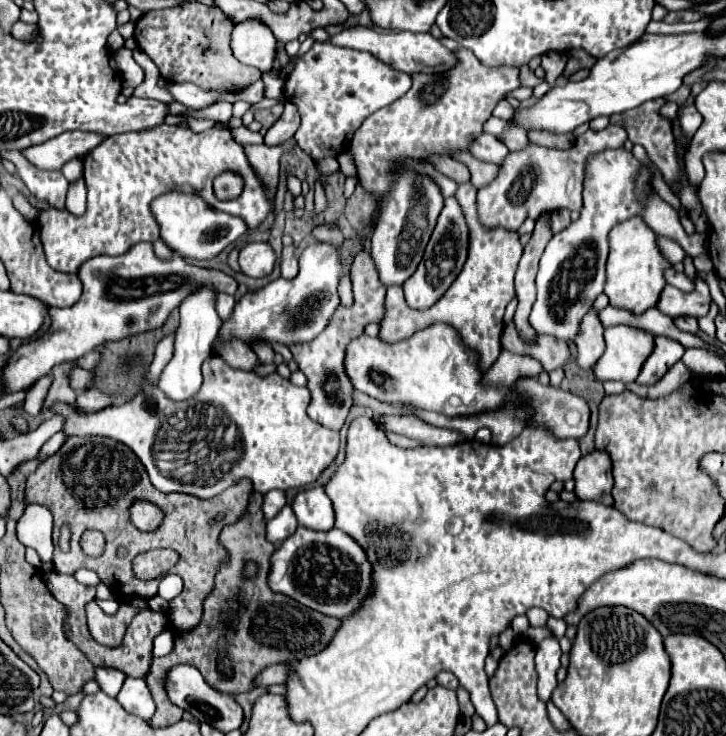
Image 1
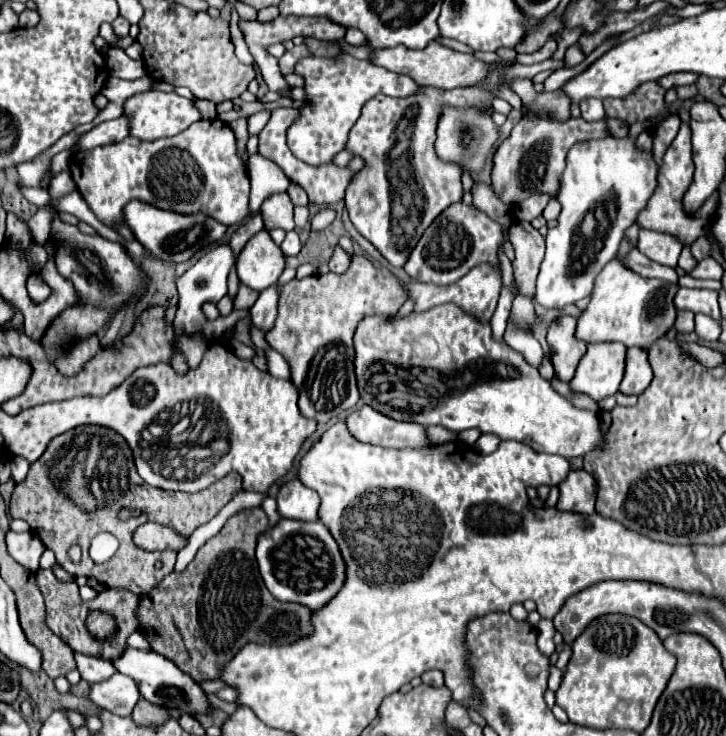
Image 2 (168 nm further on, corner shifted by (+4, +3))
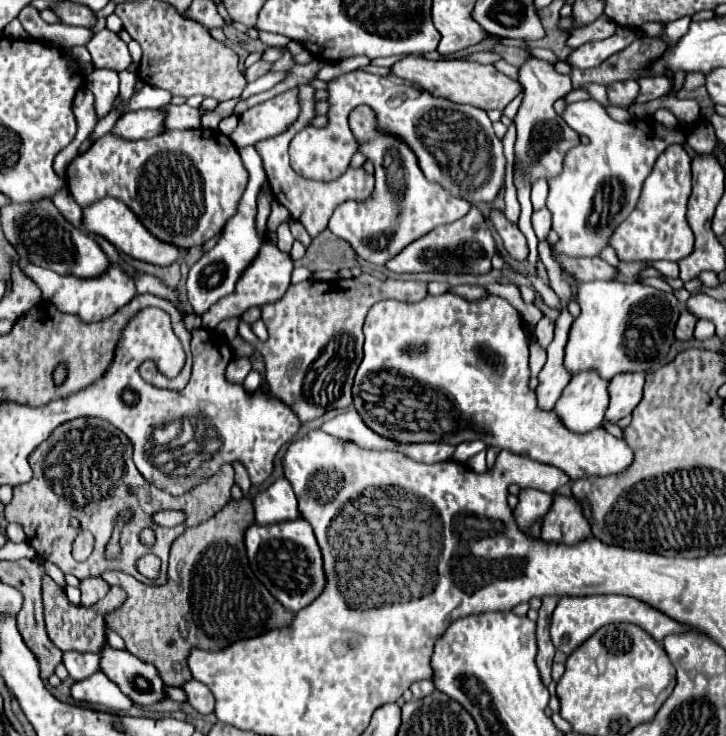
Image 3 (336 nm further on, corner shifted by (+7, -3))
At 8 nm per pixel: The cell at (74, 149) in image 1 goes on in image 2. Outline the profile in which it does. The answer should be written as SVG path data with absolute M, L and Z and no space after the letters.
M121 116L121 118L115 118L115 120L103 122L97 128L93 128L91 132L83 134L77 148L89 150L89 148L97 148L97 146L103 146L103 144L121 142L127 136L129 136L129 118Z

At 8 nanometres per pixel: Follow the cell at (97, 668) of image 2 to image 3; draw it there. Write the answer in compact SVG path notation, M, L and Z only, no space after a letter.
M66 652L62 658L68 674L74 680L86 680L88 676L100 672L100 654L82 654L82 652Z

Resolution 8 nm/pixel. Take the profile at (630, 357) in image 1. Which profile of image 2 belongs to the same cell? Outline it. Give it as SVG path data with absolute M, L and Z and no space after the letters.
M591 344L581 358L569 388L573 394L587 394L591 400L601 402L617 394L625 370L623 344Z

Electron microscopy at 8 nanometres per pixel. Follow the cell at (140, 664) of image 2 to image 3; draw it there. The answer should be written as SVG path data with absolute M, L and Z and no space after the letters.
M106 646L100 656L102 672L116 682L134 704L152 706L170 698L154 664L142 662L128 650L114 650L110 646Z

